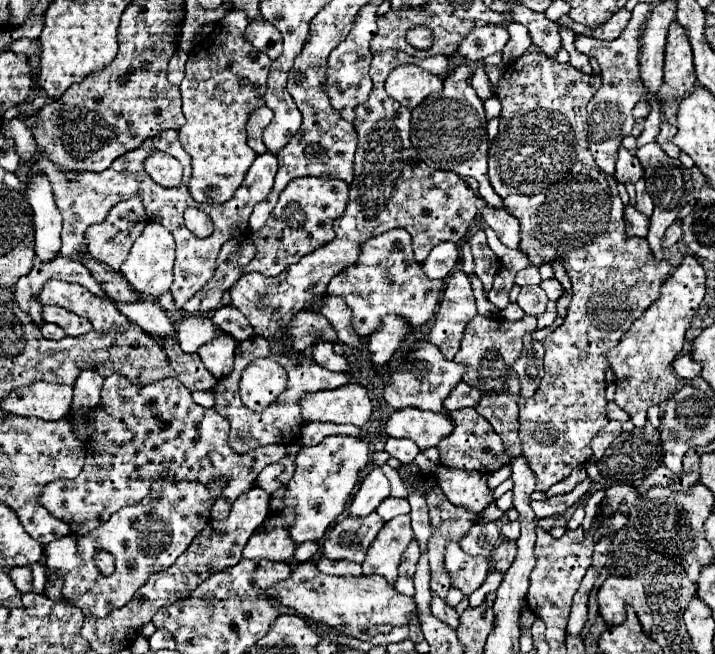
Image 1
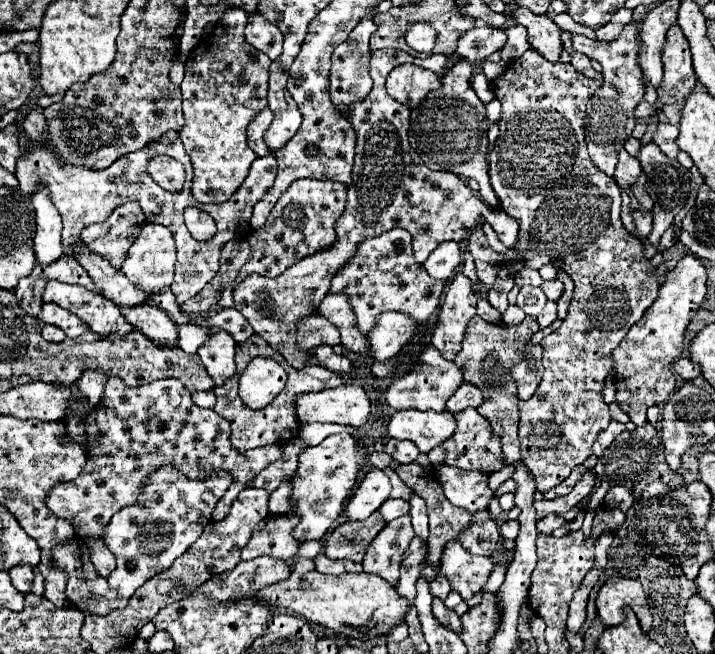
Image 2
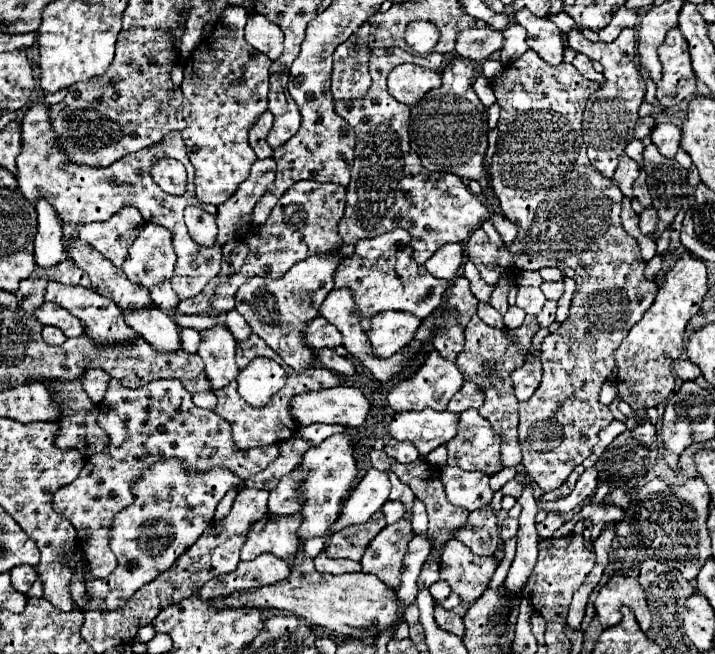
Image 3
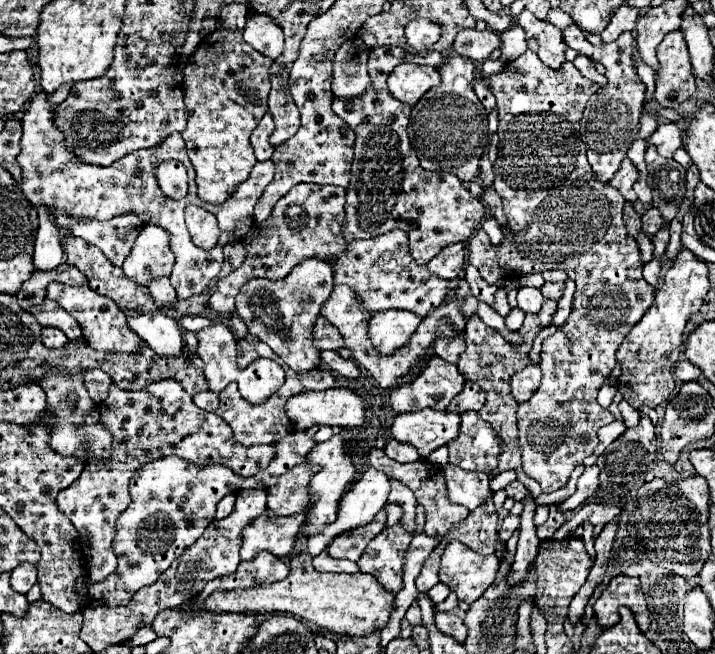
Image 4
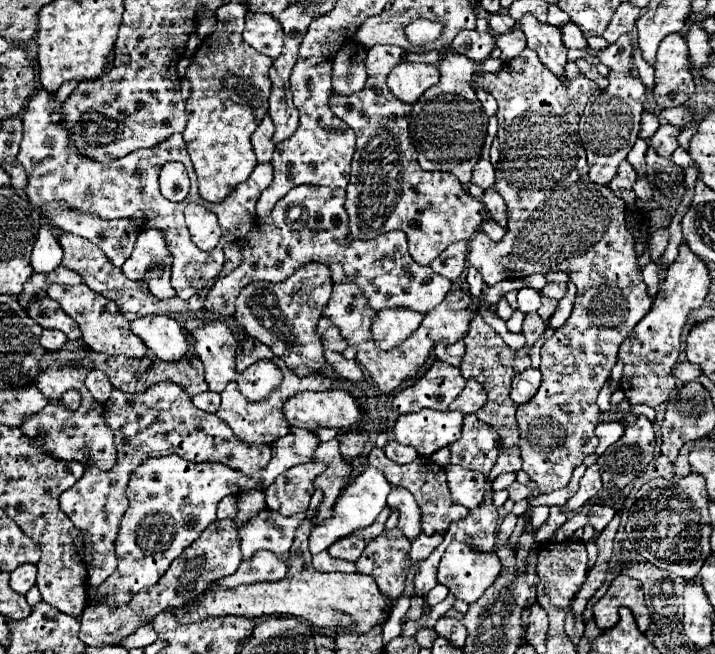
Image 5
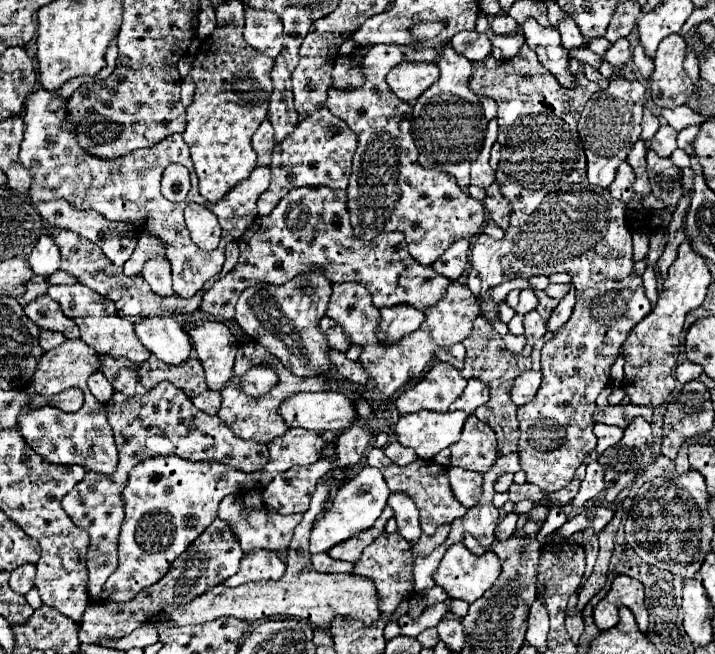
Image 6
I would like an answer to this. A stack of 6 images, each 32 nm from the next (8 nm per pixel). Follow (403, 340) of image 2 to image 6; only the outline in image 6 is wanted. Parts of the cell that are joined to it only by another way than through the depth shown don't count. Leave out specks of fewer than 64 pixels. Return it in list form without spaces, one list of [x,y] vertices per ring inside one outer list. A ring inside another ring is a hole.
[[[398,304],[396,308],[382,308],[380,314],[382,314],[382,322],[380,322],[378,336],[386,346],[414,332],[424,320],[424,312],[416,308],[408,308],[408,304]]]

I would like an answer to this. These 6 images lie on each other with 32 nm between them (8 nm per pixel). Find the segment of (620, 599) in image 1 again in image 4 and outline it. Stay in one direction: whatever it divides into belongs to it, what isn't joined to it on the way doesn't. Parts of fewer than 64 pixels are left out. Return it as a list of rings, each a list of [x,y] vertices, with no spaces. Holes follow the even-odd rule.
[[[616,576],[594,604],[594,614],[600,628],[610,628],[620,620],[618,608],[628,606],[642,632],[650,626],[650,612],[644,602],[644,592],[636,578]]]

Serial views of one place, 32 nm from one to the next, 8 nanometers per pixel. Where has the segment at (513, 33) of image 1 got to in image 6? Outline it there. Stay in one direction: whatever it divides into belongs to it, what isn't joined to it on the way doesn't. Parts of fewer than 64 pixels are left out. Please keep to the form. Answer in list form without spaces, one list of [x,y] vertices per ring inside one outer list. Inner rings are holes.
[[[489,28],[485,31],[485,34],[494,47],[502,50],[502,54],[504,54],[506,60],[512,58],[512,56],[516,56],[516,54],[518,54],[518,48],[524,44],[524,38],[522,38],[520,32],[518,32],[518,34],[510,34],[510,36],[501,36],[496,35],[492,29]]]

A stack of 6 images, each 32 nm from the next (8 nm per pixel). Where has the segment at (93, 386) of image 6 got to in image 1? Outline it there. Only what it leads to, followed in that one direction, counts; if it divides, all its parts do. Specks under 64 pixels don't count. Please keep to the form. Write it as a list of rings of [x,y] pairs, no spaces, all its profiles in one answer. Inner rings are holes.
[[[82,370],[74,384],[74,402],[72,408],[94,408],[100,402],[100,390],[104,384],[104,376],[100,372]]]

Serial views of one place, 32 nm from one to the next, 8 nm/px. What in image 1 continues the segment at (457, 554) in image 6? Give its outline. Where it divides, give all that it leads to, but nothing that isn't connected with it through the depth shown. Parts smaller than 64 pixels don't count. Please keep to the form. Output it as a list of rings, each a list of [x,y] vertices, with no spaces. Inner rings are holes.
[[[448,542],[444,554],[444,568],[452,578],[452,588],[458,588],[466,598],[478,590],[492,570],[490,558],[466,554],[458,542]]]

